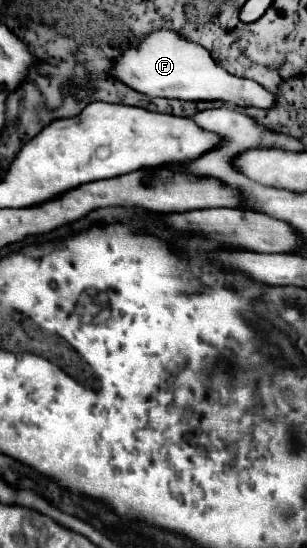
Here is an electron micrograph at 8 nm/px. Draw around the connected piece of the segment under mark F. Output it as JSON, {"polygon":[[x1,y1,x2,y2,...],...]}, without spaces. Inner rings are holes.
{"polygon":[[173,30,153,32,137,48,129,48,113,68,113,76,127,86,131,86,137,92,159,96,159,98,179,98,179,100,223,100,231,106,253,106,261,110,269,110,277,106,277,96,269,90,265,90,261,84,237,78,229,72,225,72,217,62,211,58,211,54,183,36,179,36]]}

